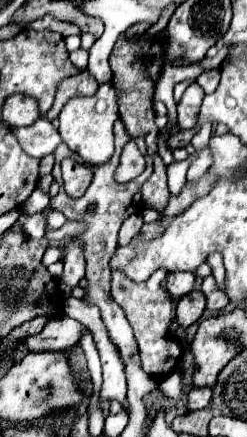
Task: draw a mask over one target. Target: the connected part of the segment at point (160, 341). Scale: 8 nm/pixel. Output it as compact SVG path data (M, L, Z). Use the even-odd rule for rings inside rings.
M112 271L112 297L124 309L142 357L142 369L150 377L166 377L172 371L178 371L182 361L182 349L174 337L168 337L168 325L172 321L172 301L166 289L162 289L162 281L166 279L168 271L156 271L148 281L136 283L128 279L122 271Z

